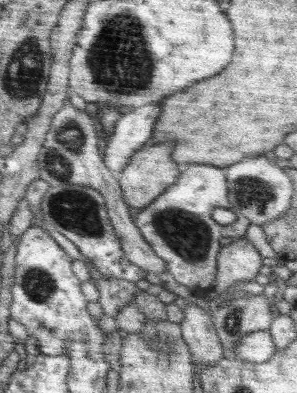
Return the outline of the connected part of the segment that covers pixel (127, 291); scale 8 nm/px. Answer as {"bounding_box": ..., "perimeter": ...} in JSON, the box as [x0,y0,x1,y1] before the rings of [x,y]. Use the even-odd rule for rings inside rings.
{"bounding_box":[83,258,140,317],"perimeter":[[[83,258],[91,280],[99,290],[100,297],[97,301],[102,305],[105,315],[115,317],[120,309],[130,302],[134,302],[135,295],[140,291],[135,283],[127,280],[117,279],[116,277],[103,277],[91,263],[90,259]]]}

